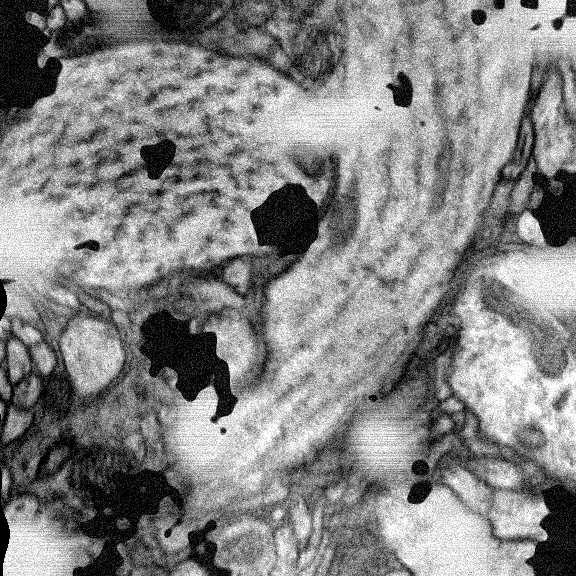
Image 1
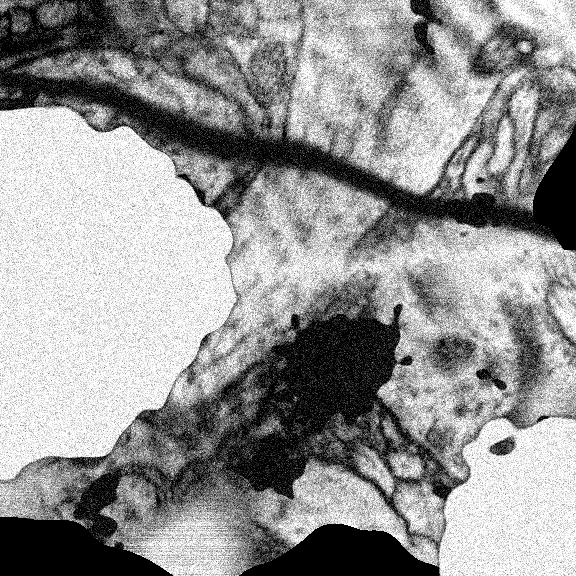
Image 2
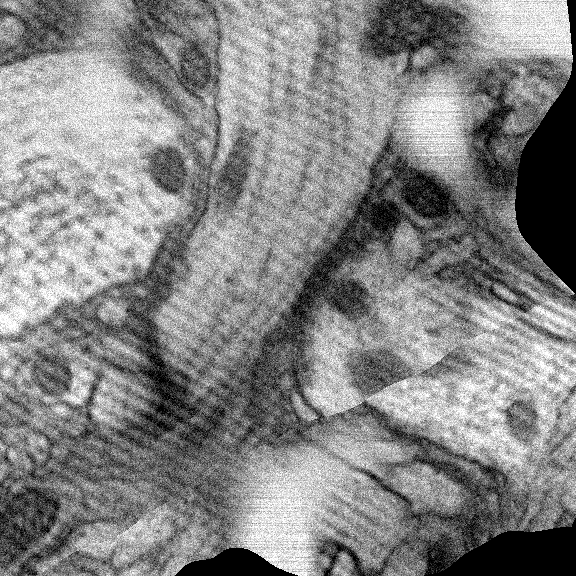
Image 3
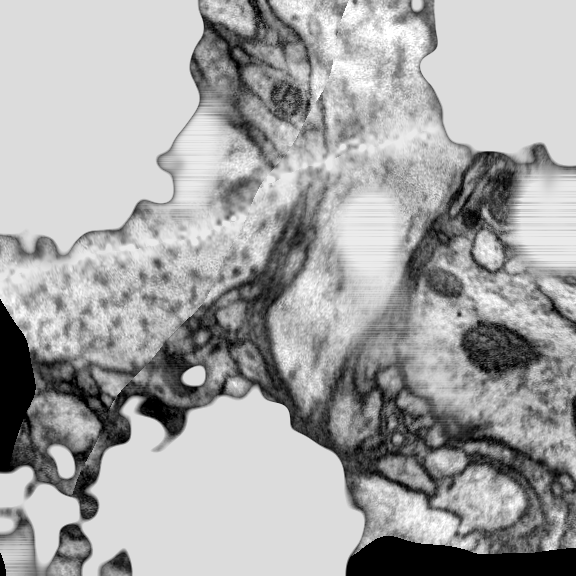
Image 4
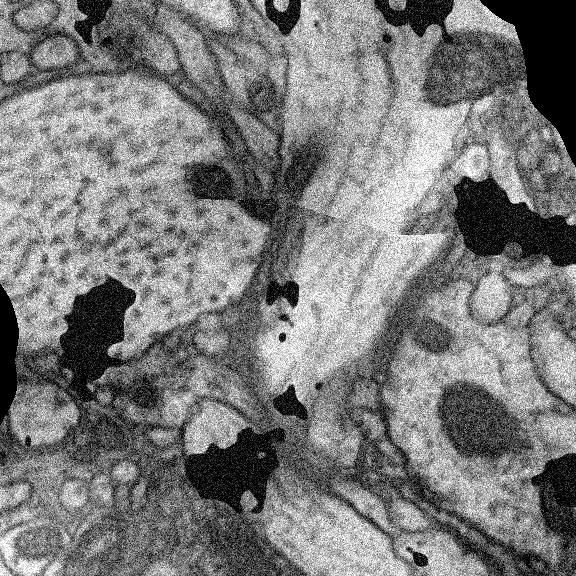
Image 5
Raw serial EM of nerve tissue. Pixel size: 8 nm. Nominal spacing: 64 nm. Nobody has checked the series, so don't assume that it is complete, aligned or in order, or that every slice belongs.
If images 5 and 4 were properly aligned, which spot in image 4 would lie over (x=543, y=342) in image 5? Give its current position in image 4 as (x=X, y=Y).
(x=544, y=285)

